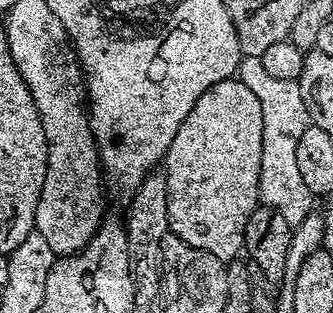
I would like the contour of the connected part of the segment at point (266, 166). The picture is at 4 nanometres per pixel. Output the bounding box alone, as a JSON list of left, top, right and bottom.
[237,57,311,224]

